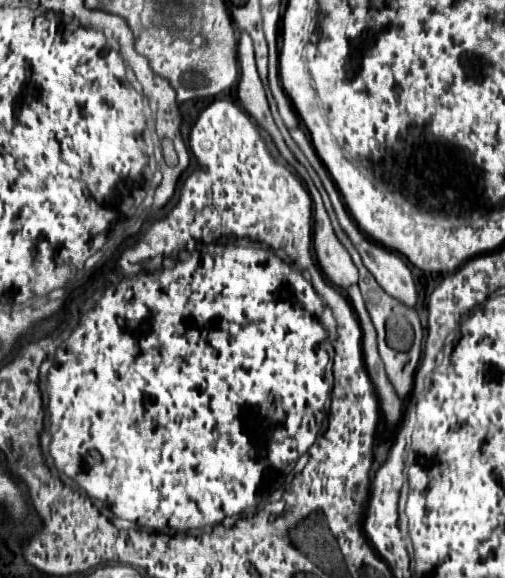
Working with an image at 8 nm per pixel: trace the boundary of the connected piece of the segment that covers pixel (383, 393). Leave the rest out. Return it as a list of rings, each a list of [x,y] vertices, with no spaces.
[[[358,286],[348,288],[348,298],[350,298],[350,304],[356,310],[360,326],[362,326],[362,352],[364,352],[364,364],[366,364],[368,376],[374,384],[382,414],[386,418],[386,424],[390,430],[394,430],[402,420],[402,400],[396,396],[396,392],[394,392],[394,388],[384,372],[384,366],[382,366],[382,360],[380,360],[380,354],[376,348],[376,330],[374,330],[374,324],[368,316],[368,310],[364,306],[364,300],[360,296]]]

